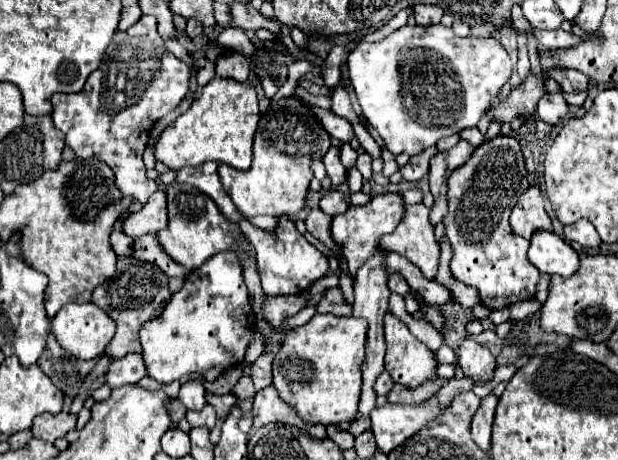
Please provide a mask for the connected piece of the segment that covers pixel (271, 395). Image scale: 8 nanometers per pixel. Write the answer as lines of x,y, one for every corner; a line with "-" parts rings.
267,386
263,390
259,390
253,398
253,408
251,408
251,418
253,418
253,430
269,424
269,422
283,422
283,424
291,424
297,428
303,428
305,432
309,432
309,436
313,438
325,438
325,426
309,426
305,424
295,410
291,410
291,406
287,406
285,402
281,402
275,386

